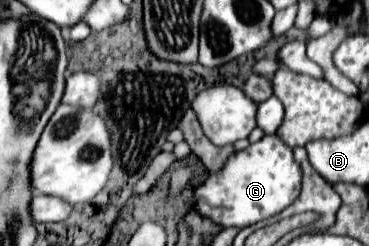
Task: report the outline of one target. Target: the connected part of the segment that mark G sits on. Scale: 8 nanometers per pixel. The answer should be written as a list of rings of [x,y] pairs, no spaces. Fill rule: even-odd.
[[[267,134],[243,152],[235,152],[223,170],[211,172],[205,184],[195,190],[193,208],[223,228],[247,228],[293,204],[301,192],[301,178],[303,172],[293,158],[293,150],[277,134]]]

